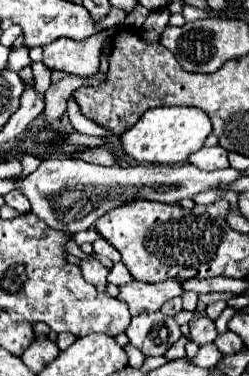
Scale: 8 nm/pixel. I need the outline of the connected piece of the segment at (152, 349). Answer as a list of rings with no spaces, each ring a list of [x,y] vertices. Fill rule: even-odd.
[[[142,312],[132,316],[126,336],[144,356],[162,356],[174,342],[180,340],[182,332],[172,316],[162,312]]]

